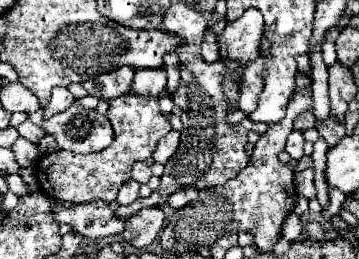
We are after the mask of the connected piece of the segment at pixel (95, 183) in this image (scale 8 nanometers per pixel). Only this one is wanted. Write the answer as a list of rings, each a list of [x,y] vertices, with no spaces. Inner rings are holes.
[[[128,93],[124,97],[112,99],[106,115],[114,127],[114,143],[108,149],[88,155],[54,151],[38,161],[36,171],[42,185],[40,189],[50,199],[64,199],[72,203],[88,203],[92,199],[102,199],[106,203],[112,203],[118,195],[118,189],[130,179],[132,165],[136,161],[146,161],[156,151],[158,139],[172,131],[170,121],[158,109],[156,97],[140,97]]]

